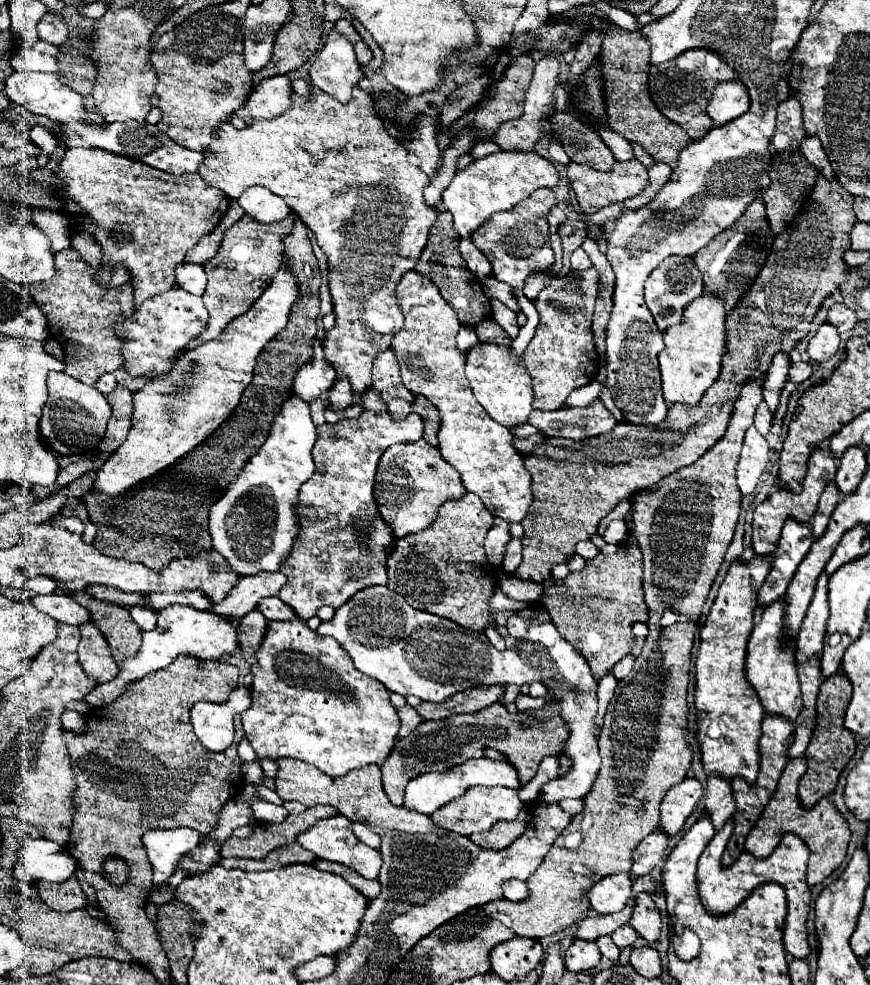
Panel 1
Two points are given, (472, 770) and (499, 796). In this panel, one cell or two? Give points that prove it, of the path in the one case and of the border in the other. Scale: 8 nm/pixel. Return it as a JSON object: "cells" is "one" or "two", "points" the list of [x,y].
{"cells":"two","points":[[448,802],[456,801],[456,798],[460,798],[469,789],[477,785],[487,787],[505,786],[506,788],[518,791]]}

